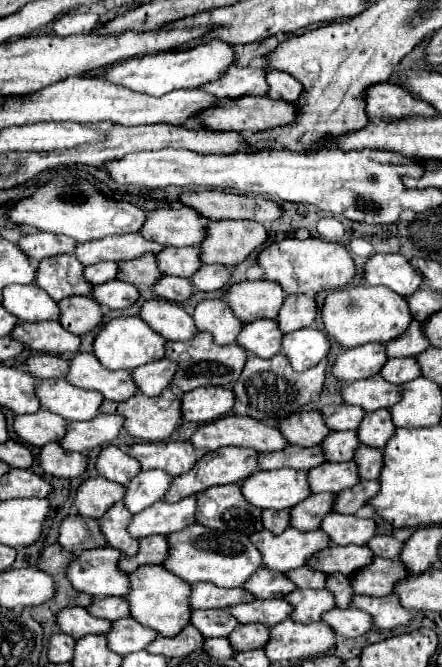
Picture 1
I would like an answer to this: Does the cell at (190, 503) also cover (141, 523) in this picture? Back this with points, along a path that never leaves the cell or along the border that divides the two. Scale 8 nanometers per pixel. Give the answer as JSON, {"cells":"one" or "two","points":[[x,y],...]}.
{"cells":"one","points":[[152,511]]}

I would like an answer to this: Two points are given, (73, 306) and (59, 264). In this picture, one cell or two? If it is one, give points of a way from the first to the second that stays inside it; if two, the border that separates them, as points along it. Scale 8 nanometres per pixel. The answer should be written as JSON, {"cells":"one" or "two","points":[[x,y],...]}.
{"cells":"two","points":[[57,302],[60,302],[62,299],[71,297],[72,295],[90,297]]}

